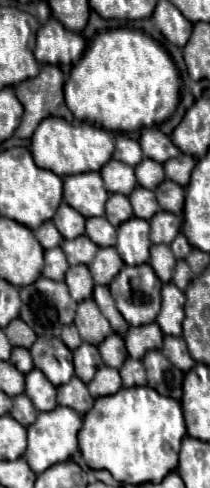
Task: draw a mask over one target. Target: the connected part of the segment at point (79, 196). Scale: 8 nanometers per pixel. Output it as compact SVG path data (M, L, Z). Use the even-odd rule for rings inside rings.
M84 172L64 178L64 202L82 212L82 216L102 216L106 200L108 192L104 190L98 172Z

